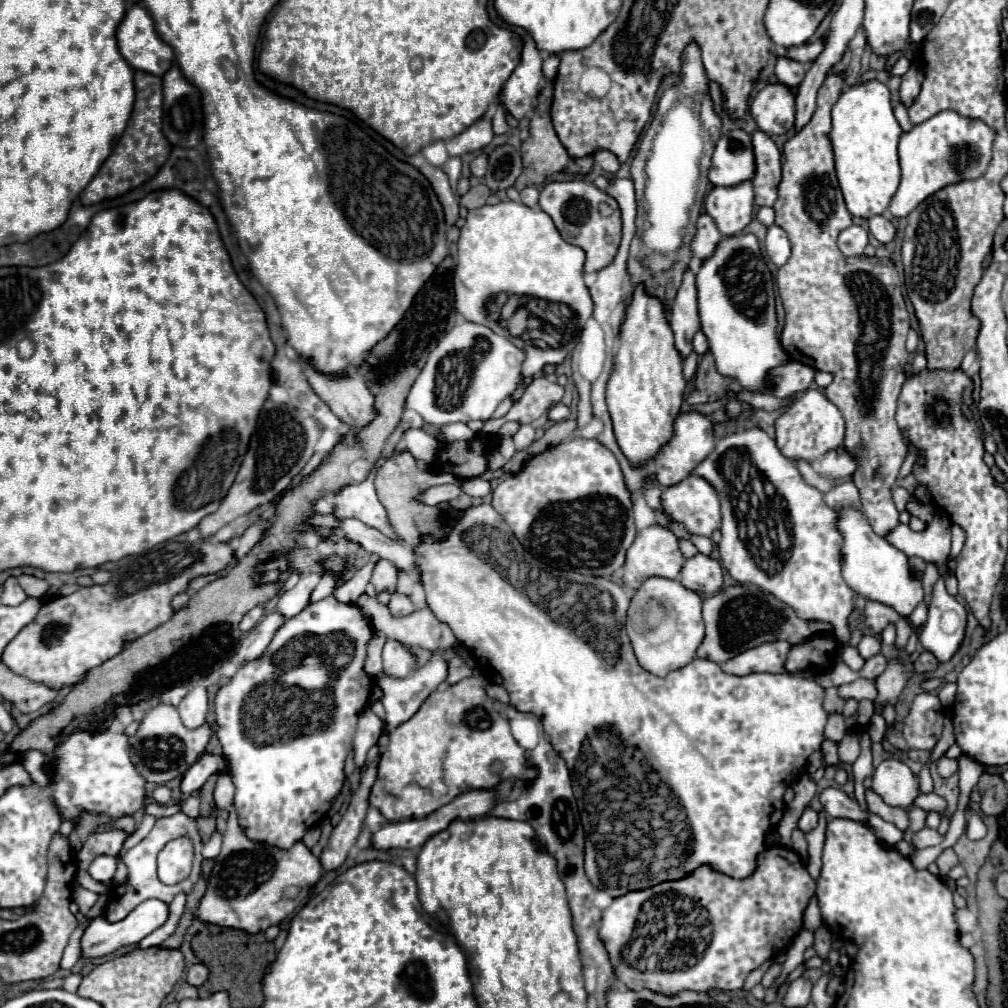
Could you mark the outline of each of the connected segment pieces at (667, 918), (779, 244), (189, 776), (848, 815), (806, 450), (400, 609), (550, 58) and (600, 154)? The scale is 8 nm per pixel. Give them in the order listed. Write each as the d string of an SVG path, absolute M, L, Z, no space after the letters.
M767 847L767 851L759 855L757 871L747 879L737 881L709 867L699 867L681 881L665 881L651 889L631 891L613 899L611 907L603 911L599 939L609 953L615 975L633 991L645 987L663 995L675 995L685 989L735 991L743 987L745 977L755 967L791 943L803 925L803 913L813 895L815 881L801 863L801 857L793 849Z
M771 225L767 229L767 237L765 237L765 249L771 257L771 261L781 267L787 263L789 255L791 255L791 247L789 247L789 239L787 239L787 233L777 227L777 225Z
M203 753L191 767L189 771L183 775L183 781L181 781L181 793L183 795L193 795L197 793L203 783L207 781L207 777L215 771L221 771L221 773L227 773L227 765L225 765L225 759L223 757L215 757L215 755L209 755L209 753Z
M835 787L823 789L819 795L819 801L823 809L827 811L827 815L831 817L843 817L843 819L853 819L853 821L867 819L867 813L859 807L859 803L851 799L849 795L845 795L841 789L835 789Z
M807 389L775 423L777 447L789 459L817 459L839 447L845 437L845 421L841 411L825 397L821 389Z
M393 593L391 601L389 601L389 611L393 617L405 617L405 615L411 615L415 611L415 605L409 597L405 597L401 593Z
M545 55L545 59L543 59L543 73L545 73L545 77L549 81L555 79L557 69L559 69L559 55Z
M607 149L595 151L595 153L593 153L593 159L595 159L595 163L599 163L601 169L607 171L607 173L617 173L617 169L619 169L617 155L611 153L611 151L607 151Z

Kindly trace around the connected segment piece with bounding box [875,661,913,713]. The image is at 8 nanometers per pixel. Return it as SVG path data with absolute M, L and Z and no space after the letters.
M891 661L887 669L877 677L877 689L879 697L875 701L875 713L879 713L885 705L895 705L899 693L903 691L909 673L913 671L911 663L901 663L901 661Z

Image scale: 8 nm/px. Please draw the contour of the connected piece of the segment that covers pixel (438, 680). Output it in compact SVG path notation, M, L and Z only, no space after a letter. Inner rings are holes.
M445 649L445 651L433 651L431 659L413 671L413 675L409 677L403 677L403 679L395 679L395 677L389 677L389 675L381 675L379 677L379 685L383 689L383 707L385 707L385 727L381 731L381 737L377 741L379 747L387 747L389 743L389 733L393 729L397 729L399 725L403 725L405 721L409 721L417 709L421 707L421 703L447 679L447 669L449 669L449 657L455 655L457 651L455 649Z

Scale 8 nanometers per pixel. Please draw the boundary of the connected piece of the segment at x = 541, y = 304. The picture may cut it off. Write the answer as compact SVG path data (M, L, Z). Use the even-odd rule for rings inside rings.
M509 199L497 205L485 205L473 209L469 211L467 221L461 229L461 237L457 241L457 269L453 275L455 307L467 321L487 325L495 333L515 343L515 347L519 347L525 353L525 361L521 367L523 375L533 377L541 373L545 365L561 365L565 361L565 357L575 349L575 343L579 343L579 331L593 315L593 301L583 281L583 263L585 263L585 251L581 247L567 243L559 235L553 219L541 209L531 209L523 203L515 203ZM505 293L531 295L531 297L519 297L517 311L507 317Z

